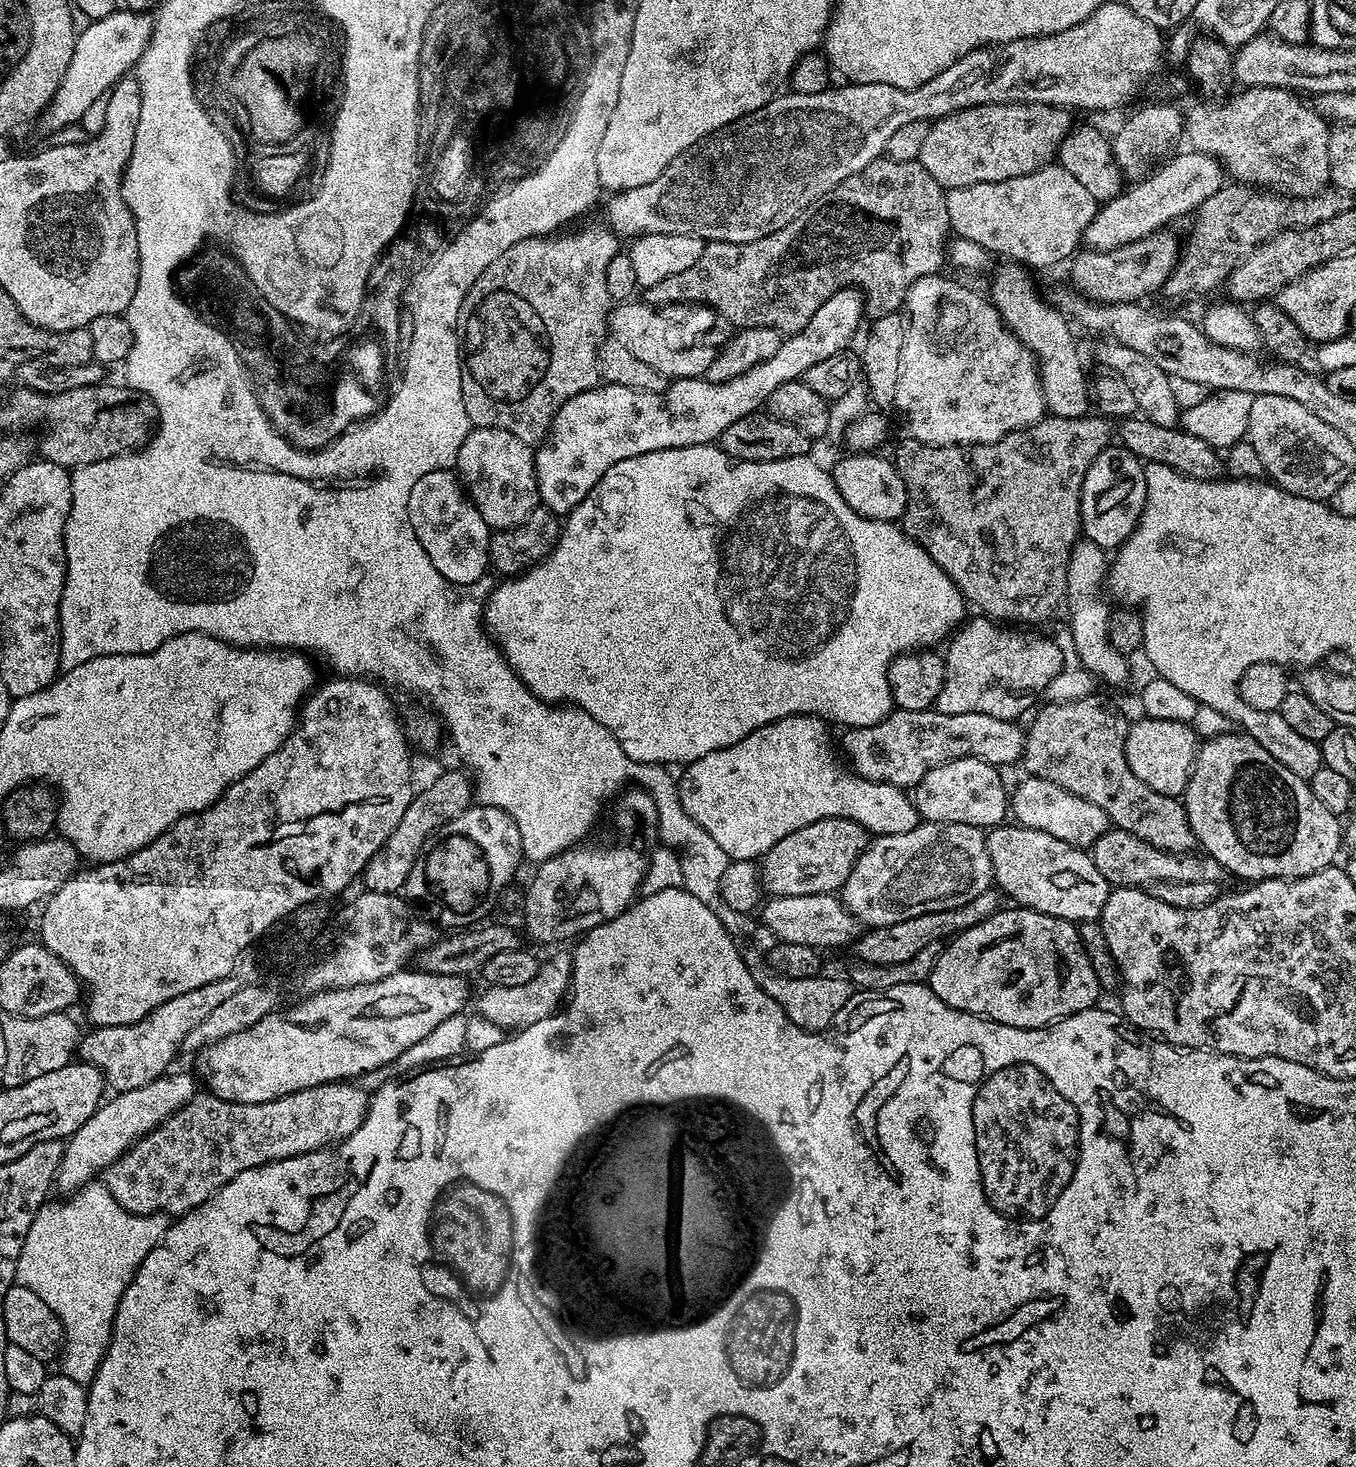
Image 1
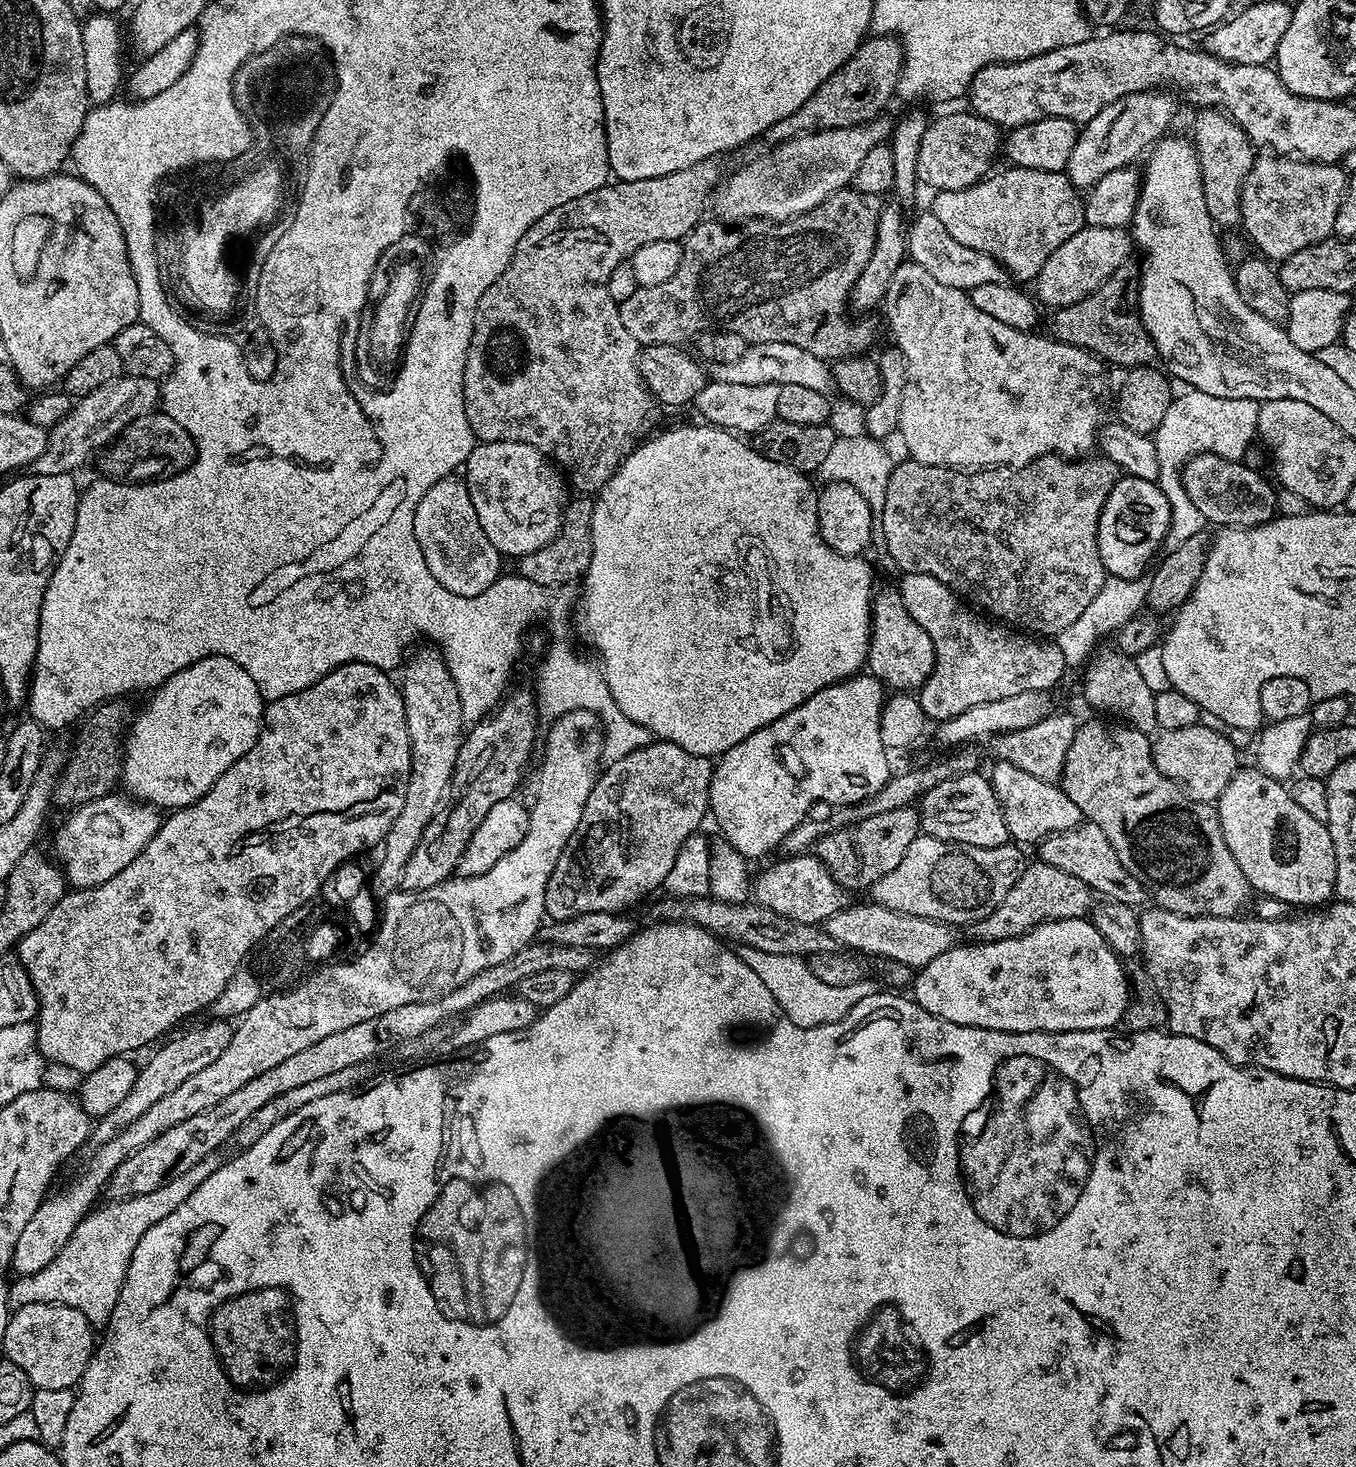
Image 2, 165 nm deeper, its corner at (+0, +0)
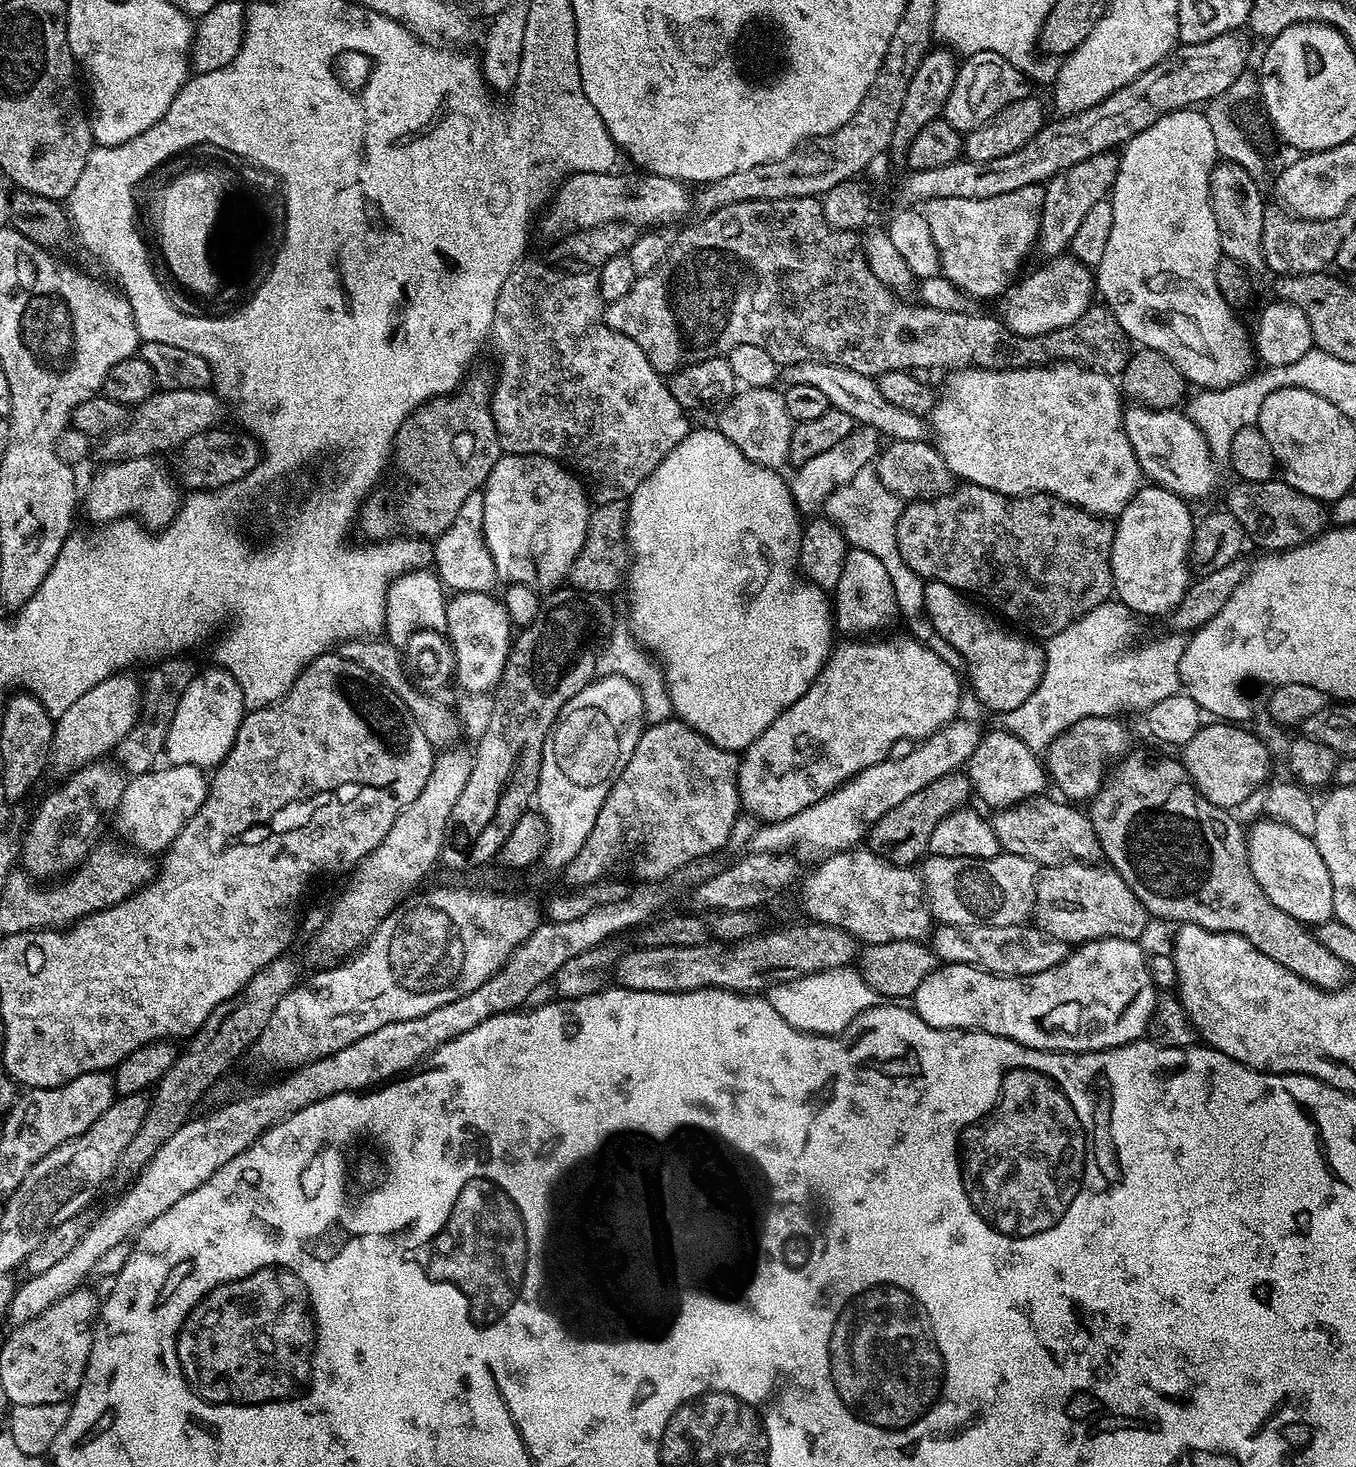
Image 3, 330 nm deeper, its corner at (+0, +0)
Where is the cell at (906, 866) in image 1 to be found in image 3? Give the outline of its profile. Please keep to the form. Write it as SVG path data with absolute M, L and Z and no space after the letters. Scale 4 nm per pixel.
M1006 851L985 860L929 855L923 864L924 898L933 921L954 926L1014 926L1033 915L1038 866L1030 858Z

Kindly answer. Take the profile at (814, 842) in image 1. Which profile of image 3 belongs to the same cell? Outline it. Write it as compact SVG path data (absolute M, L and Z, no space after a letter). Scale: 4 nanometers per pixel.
M967 771L947 772L942 778L938 778L938 782L930 782L930 786L918 790L918 794L910 794L910 798L905 798L898 806L894 806L894 810L886 810L886 814L882 814L882 818L878 818L878 822L874 822L869 828L866 847L875 856L881 856L892 864L915 865L915 860L919 861L928 852L930 834L934 834L938 822L965 807L969 803L968 799L973 799L973 796Z

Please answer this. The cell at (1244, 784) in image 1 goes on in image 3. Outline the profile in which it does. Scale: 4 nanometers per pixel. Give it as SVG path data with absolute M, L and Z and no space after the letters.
M1261 818L1247 829L1248 861L1250 870L1262 886L1266 898L1286 910L1290 918L1305 926L1317 926L1333 919L1334 886L1330 882L1330 870L1318 854L1318 846L1311 836L1298 834L1277 820Z

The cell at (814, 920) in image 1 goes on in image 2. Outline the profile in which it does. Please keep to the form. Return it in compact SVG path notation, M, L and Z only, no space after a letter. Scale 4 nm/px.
M875 902L867 903L849 903L847 908L838 910L838 914L824 921L824 932L830 934L830 938L834 938L841 949L855 950L865 957L878 956L881 961L893 960L904 963L911 970L919 970L938 958L938 954L946 954L946 950L956 947L958 943L957 929L953 925L895 912Z

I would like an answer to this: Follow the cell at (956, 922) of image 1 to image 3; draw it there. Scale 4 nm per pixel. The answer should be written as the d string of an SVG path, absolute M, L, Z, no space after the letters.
M1092 862L1045 867L1036 878L1035 927L1069 946L1102 938L1139 941L1150 923L1148 911L1115 869L1111 866L1096 867L1100 866Z

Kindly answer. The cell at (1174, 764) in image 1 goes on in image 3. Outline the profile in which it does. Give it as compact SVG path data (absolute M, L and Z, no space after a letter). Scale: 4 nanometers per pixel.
M1208 722L1200 727L1198 734L1190 738L1182 746L1182 763L1184 769L1188 771L1188 776L1192 779L1196 789L1203 794L1207 800L1214 802L1214 806L1225 810L1234 810L1240 802L1245 801L1250 794L1261 791L1265 787L1264 779L1268 776L1268 771L1272 768L1272 756L1268 753L1268 748L1252 732L1247 732L1247 727L1236 722Z

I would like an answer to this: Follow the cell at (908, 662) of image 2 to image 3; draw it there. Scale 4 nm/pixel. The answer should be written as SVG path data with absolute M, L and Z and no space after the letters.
M849 547L842 574L838 574L838 586L830 600L832 620L837 633L845 632L848 638L864 638L876 634L879 628L884 628L897 615L896 595L890 582L890 574L886 574L886 566L874 558L874 554L866 550Z

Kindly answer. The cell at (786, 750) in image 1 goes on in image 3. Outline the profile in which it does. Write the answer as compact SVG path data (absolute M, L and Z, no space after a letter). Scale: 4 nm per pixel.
M892 636L889 640L876 640L880 638L848 638L843 642L844 645L833 647L828 660L824 663L824 668L822 671L818 673L818 675L814 678L814 682L810 685L810 687L806 690L806 694L802 694L802 698L798 698L798 702L794 702L790 707L784 708L782 710L782 714L778 714L778 718L774 718L774 722L770 722L770 726L766 726L766 730L764 733L759 736L754 743L752 743L748 748L743 749L742 755L738 760L738 767L736 769L736 792L740 795L740 806L741 809L745 813L748 813L752 816L756 816L760 822L766 824L773 824L774 822L782 822L786 818L790 818L794 814L798 814L802 810L806 810L811 804L814 802L818 802L823 798L823 796L829 796L829 794L834 791L834 789L839 788L841 784L846 780L852 779L853 776L857 776L862 770L866 770L870 766L874 766L878 762L882 762L883 760L888 759L888 751L894 743L901 743L904 741L908 742L919 742L925 740L927 736L934 735L939 728L943 728L944 725L951 722L951 720L957 719L958 713L956 712L960 708L960 684L962 688L962 680L956 677L956 672L951 668L950 665L947 664L946 661L943 660L942 657L939 656L938 653L935 652L932 648L927 648L924 644L919 644L916 640L911 640L908 636Z

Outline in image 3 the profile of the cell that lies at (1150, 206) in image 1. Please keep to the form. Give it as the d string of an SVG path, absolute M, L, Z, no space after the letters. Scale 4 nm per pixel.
M1061 254L1043 261L1044 265L1030 273L1024 281L1013 283L1004 300L1002 319L1016 336L1037 336L1050 330L1062 330L1089 308L1094 300L1094 272L1071 254Z

